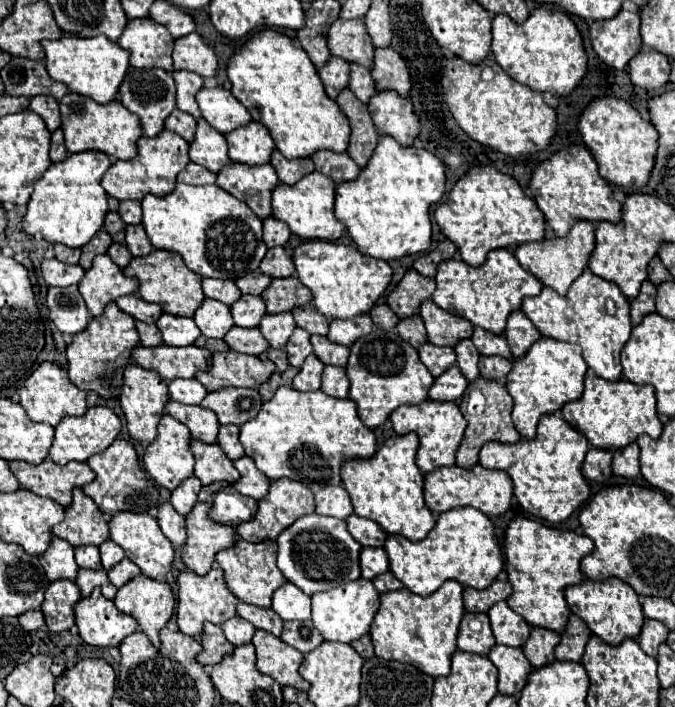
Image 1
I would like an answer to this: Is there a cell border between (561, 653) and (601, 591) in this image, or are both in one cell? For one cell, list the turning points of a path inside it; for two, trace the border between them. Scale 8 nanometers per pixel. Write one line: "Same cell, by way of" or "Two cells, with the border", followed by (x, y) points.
Two cells, with the border (571, 613), (582, 618), (586, 626), (591, 630), (591, 633)

